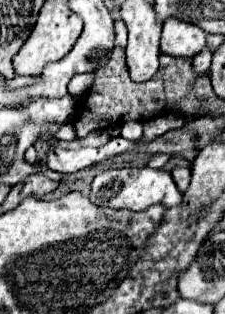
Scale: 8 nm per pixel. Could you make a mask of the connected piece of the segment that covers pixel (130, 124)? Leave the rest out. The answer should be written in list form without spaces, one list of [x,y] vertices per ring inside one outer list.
[[[127,121],[127,123],[123,123],[121,131],[129,131],[129,139],[133,139],[133,141],[143,137],[143,125],[139,121]]]

